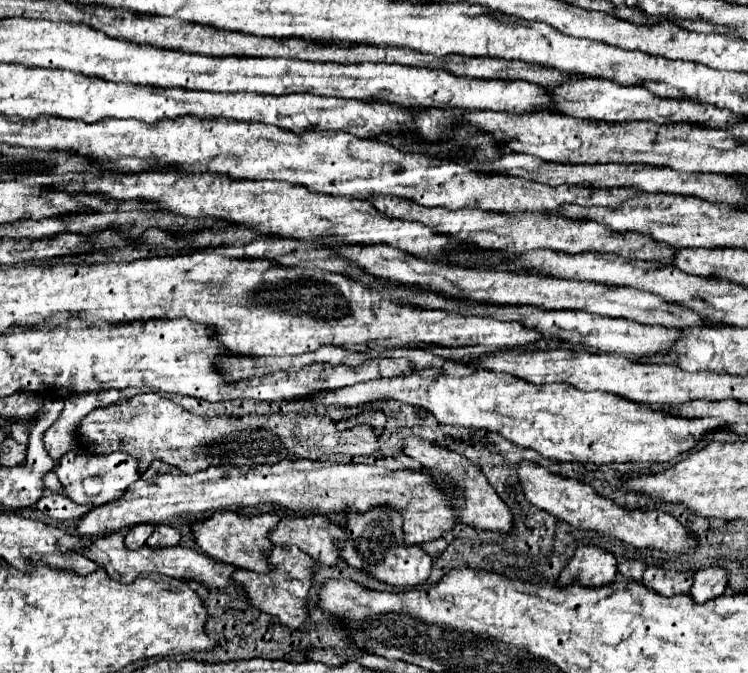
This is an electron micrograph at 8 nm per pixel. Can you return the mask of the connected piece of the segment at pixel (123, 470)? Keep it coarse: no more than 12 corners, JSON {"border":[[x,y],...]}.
{"border":[[72,450],[54,472],[76,504],[118,500],[140,478],[130,454]]}

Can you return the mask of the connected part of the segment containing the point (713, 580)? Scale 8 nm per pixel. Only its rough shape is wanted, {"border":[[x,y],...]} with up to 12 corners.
{"border":[[700,568],[690,596],[704,604],[728,588],[728,570]]}

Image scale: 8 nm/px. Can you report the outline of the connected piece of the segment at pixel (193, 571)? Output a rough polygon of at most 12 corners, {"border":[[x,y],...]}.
{"border":[[118,532],[82,550],[110,578],[142,572],[240,592],[234,566],[190,548],[128,550]]}

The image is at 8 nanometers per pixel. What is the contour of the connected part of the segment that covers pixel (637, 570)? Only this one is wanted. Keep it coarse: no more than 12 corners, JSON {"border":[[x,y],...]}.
{"border":[[618,556],[618,572],[626,578],[642,580],[646,564]]}

